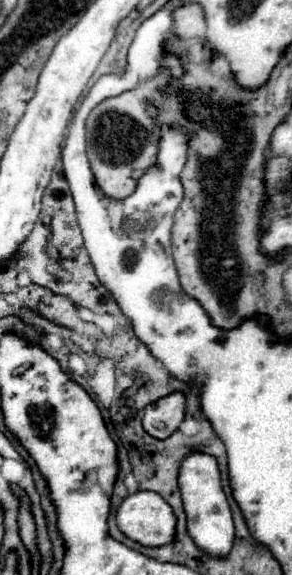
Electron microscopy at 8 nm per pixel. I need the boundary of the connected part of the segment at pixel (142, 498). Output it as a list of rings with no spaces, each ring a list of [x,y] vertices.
[[[152,491],[128,495],[116,509],[118,529],[132,541],[146,547],[160,547],[174,539],[176,517],[172,507]]]

